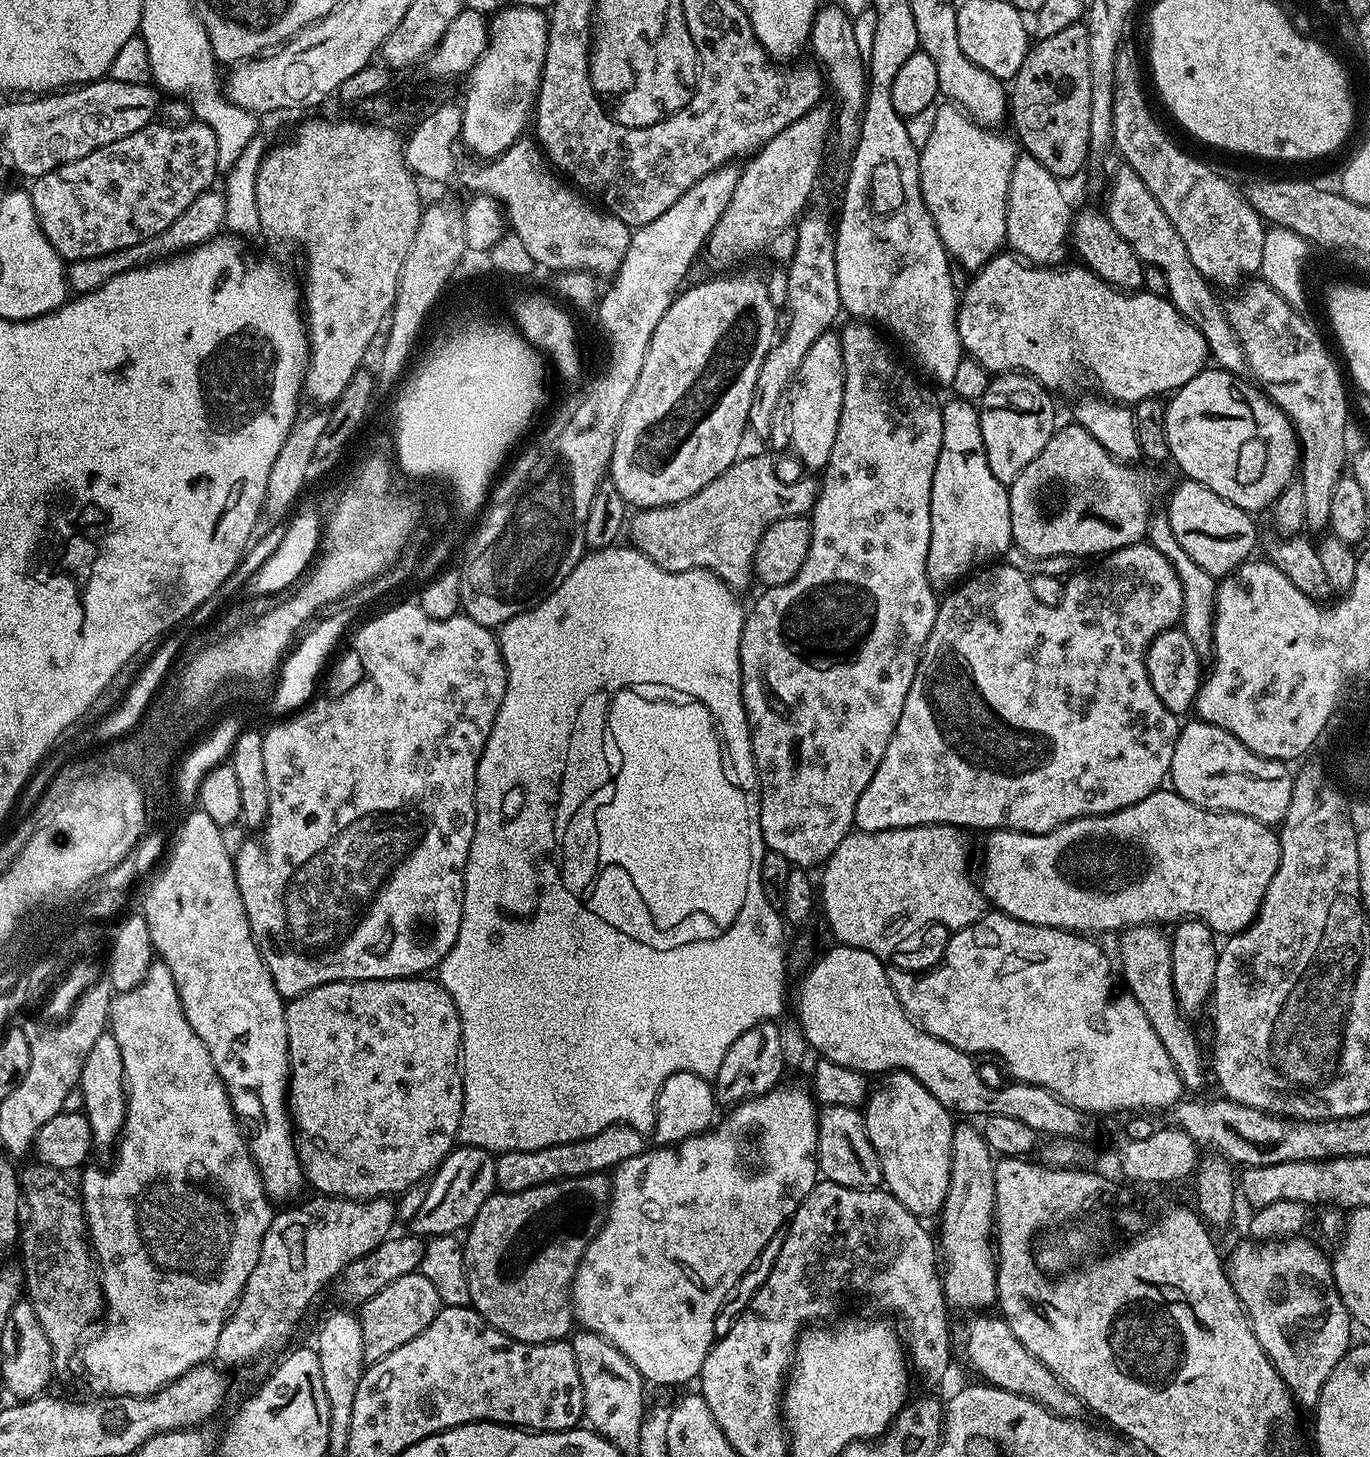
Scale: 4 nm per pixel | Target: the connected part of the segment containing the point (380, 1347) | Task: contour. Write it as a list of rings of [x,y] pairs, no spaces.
[[[419,1270],[406,1274],[402,1278],[394,1278],[374,1298],[363,1301],[359,1305],[358,1315],[364,1335],[366,1352],[372,1360],[381,1360],[390,1350],[398,1350],[410,1338],[422,1334],[430,1322],[440,1313],[442,1305],[433,1284]]]

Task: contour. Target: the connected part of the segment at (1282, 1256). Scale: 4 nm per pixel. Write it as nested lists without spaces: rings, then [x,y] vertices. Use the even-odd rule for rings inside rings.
[[[1289,1237],[1283,1240],[1240,1243],[1232,1252],[1226,1264],[1226,1271],[1232,1288],[1238,1294],[1241,1304],[1252,1322],[1252,1329],[1259,1345],[1270,1357],[1283,1382],[1295,1401],[1308,1408],[1315,1409],[1326,1378],[1333,1372],[1334,1366],[1344,1357],[1351,1347],[1354,1321],[1348,1307],[1338,1294],[1336,1279],[1333,1278],[1329,1257],[1306,1237]]]

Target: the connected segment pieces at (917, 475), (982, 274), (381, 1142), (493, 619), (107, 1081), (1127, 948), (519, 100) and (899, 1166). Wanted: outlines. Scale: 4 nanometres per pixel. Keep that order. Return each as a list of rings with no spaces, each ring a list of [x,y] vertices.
[[[848,322],[840,332],[840,345],[842,346],[842,360],[844,362],[844,393],[842,394],[842,414],[838,418],[838,434],[834,438],[834,450],[830,450],[828,467],[823,469],[821,479],[816,493],[816,505],[812,507],[810,513],[810,523],[812,525],[812,537],[810,538],[810,550],[806,554],[806,562],[802,562],[802,570],[790,582],[782,586],[764,588],[761,596],[757,598],[756,605],[750,608],[744,621],[742,638],[740,639],[740,673],[742,674],[742,698],[744,699],[744,709],[748,715],[748,722],[752,734],[752,757],[756,763],[756,779],[760,782],[760,829],[762,838],[767,851],[782,854],[782,858],[788,860],[789,865],[812,870],[812,867],[823,865],[825,860],[829,860],[838,850],[838,842],[846,838],[849,832],[853,831],[856,819],[856,803],[858,798],[862,798],[862,790],[870,786],[870,778],[874,778],[874,770],[878,770],[878,762],[882,762],[882,754],[886,754],[886,746],[898,726],[898,718],[902,718],[902,706],[906,706],[906,694],[910,694],[910,682],[914,682],[914,674],[918,670],[920,655],[924,649],[926,638],[930,638],[930,630],[934,626],[936,609],[938,607],[938,592],[933,588],[928,580],[926,570],[926,558],[930,550],[930,490],[934,482],[934,466],[938,462],[938,450],[942,450],[942,407],[941,401],[936,401],[936,396],[924,384],[919,384],[898,361],[892,357],[892,348],[875,332],[877,329],[868,322]]]
[[[997,254],[991,260],[984,263],[984,267],[971,277],[972,281],[968,284],[968,289],[963,289],[962,295],[958,300],[956,309],[956,325],[958,326],[958,334],[960,335],[961,349],[977,364],[981,364],[989,374],[999,374],[1002,372],[1015,372],[1017,370],[1024,372],[1027,376],[1032,376],[1039,384],[1043,384],[1049,390],[1057,390],[1056,388],[1068,388],[1076,380],[1076,364],[1080,368],[1085,368],[1090,375],[1096,379],[1096,384],[1101,393],[1107,399],[1114,400],[1129,406],[1135,406],[1142,399],[1150,399],[1152,397],[1163,397],[1165,394],[1171,394],[1180,388],[1186,382],[1190,382],[1190,378],[1194,378],[1199,372],[1203,372],[1209,363],[1210,357],[1208,347],[1206,346],[1206,338],[1202,338],[1202,334],[1198,334],[1189,320],[1174,307],[1172,301],[1165,296],[1155,296],[1145,290],[1137,290],[1134,292],[1125,292],[1119,288],[1112,287],[1102,278],[1098,278],[1092,272],[1091,268],[1077,266],[1077,268],[1064,268],[1065,266],[1037,266],[1029,264],[1015,255]]]
[[[404,976],[401,980],[339,980],[318,986],[301,996],[293,996],[285,1003],[286,1034],[288,1035],[288,1107],[292,1113],[295,1131],[298,1133],[298,1151],[300,1165],[304,1168],[304,1178],[309,1185],[313,1184],[315,1190],[322,1196],[338,1196],[346,1200],[379,1200],[392,1198],[403,1194],[412,1184],[427,1181],[432,1173],[444,1163],[448,1153],[452,1151],[460,1134],[460,1119],[464,1105],[464,1073],[462,1071],[462,1057],[460,1055],[460,1015],[450,998],[450,994],[435,979],[421,978],[419,976]]]
[[[735,163],[715,168],[706,174],[706,178],[694,182],[694,186],[690,186],[690,190],[686,190],[686,194],[682,194],[682,198],[678,198],[678,202],[674,202],[666,214],[658,214],[654,222],[646,222],[631,233],[625,257],[612,280],[612,288],[605,292],[603,289],[595,309],[600,319],[600,332],[608,343],[608,361],[604,364],[604,372],[598,373],[577,396],[570,397],[557,410],[556,417],[549,422],[540,441],[529,452],[522,453],[516,462],[514,460],[496,480],[490,499],[467,541],[464,568],[459,569],[462,582],[460,607],[463,615],[469,616],[474,622],[493,630],[499,629],[562,586],[570,570],[574,570],[574,566],[578,566],[578,562],[586,555],[586,514],[590,514],[594,494],[609,471],[614,438],[622,422],[622,410],[626,410],[626,402],[630,402],[630,394],[634,394],[634,385],[638,383],[638,374],[642,374],[646,350],[650,350],[650,338],[654,338],[654,330],[658,330],[662,314],[670,310],[678,293],[685,287],[684,279],[696,255],[705,251],[708,236],[714,226],[718,226],[718,218],[722,218],[726,206],[730,206],[730,198],[734,198],[739,177],[740,168]]]
[[[104,1031],[102,1038],[94,1042],[90,1054],[86,1054],[86,1062],[82,1066],[80,1083],[84,1099],[84,1117],[92,1127],[92,1142],[97,1153],[113,1151],[124,1131],[124,1120],[128,1116],[128,1093],[124,1081],[122,1054],[118,1050],[118,1042],[111,1031]]]
[[[1137,924],[1134,928],[1123,929],[1118,939],[1120,964],[1124,967],[1123,983],[1127,991],[1140,1003],[1158,1038],[1162,1038],[1162,1046],[1166,1046],[1166,1054],[1170,1054],[1185,1089],[1192,1094],[1203,1093],[1200,1091],[1203,1090],[1204,1083],[1210,1080],[1210,1072],[1206,1067],[1206,1054],[1196,1045],[1196,1032],[1188,1025],[1191,1024],[1189,1017],[1178,1006],[1178,998],[1174,994],[1172,941],[1169,933],[1155,924]]]
[[[507,6],[501,7],[498,12],[491,17],[488,25],[488,45],[483,54],[478,58],[477,62],[471,68],[471,71],[467,73],[466,79],[468,79],[468,85],[464,88],[464,100],[462,99],[462,124],[459,139],[462,144],[465,144],[470,151],[476,156],[484,156],[483,158],[495,158],[503,155],[513,143],[521,139],[525,135],[524,127],[529,127],[530,117],[534,112],[534,105],[536,102],[536,94],[540,91],[540,75],[544,73],[544,59],[546,58],[546,46],[548,45],[548,16],[545,15],[541,9],[538,8],[526,8],[519,6]]]
[[[889,1072],[879,1077],[880,1085],[873,1087],[866,1097],[866,1103],[863,1105],[864,1125],[866,1126],[866,1134],[870,1134],[870,1142],[874,1146],[874,1150],[878,1154],[878,1162],[882,1166],[883,1187],[892,1193],[894,1198],[898,1198],[898,1202],[902,1202],[902,1206],[906,1206],[906,1210],[910,1210],[915,1216],[921,1218],[935,1217],[937,1213],[943,1209],[946,1202],[946,1194],[950,1186],[950,1146],[952,1145],[952,1130],[954,1127],[953,1113],[942,1106],[942,1102],[938,1102],[938,1098],[934,1098],[934,1094],[930,1094],[930,1090],[926,1090],[926,1086],[922,1086],[922,1082],[918,1082],[918,1078],[914,1078],[908,1072]]]

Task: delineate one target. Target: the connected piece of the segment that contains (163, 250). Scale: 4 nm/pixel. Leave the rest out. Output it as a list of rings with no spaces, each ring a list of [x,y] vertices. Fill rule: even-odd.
[[[206,191],[196,198],[170,226],[166,226],[166,230],[162,230],[162,234],[152,236],[129,248],[114,250],[110,254],[73,261],[67,269],[69,289],[77,295],[84,295],[98,290],[106,282],[110,282],[110,278],[114,278],[126,270],[142,268],[145,264],[186,252],[189,248],[197,248],[199,244],[205,244],[207,240],[221,235],[225,218],[226,202],[223,191]]]

